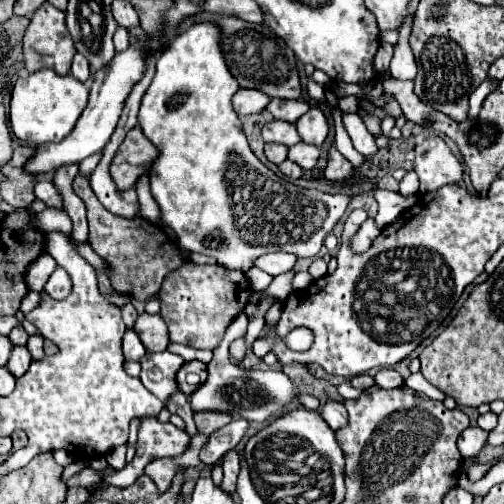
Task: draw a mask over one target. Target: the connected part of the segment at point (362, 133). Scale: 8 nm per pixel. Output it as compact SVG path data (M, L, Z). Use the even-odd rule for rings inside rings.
M344 114L344 126L346 126L346 132L350 134L352 138L352 144L354 148L364 154L366 158L370 158L374 152L376 152L376 144L372 144L370 140L370 132L366 130L362 118L358 114ZM372 150L372 154L370 154Z

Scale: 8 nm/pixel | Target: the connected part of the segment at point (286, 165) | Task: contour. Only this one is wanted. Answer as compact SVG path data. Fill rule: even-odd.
M284 160L278 168L280 168L280 172L282 172L284 176L288 176L288 178L292 178L292 180L296 180L296 178L302 176L302 168L300 168L298 164L290 162L290 160Z

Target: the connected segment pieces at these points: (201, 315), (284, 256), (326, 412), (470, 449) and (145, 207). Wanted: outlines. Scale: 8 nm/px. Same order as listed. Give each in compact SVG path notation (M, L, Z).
M184 262L178 270L170 272L164 278L160 292L160 316L168 324L170 330L170 342L186 344L192 348L208 348L214 350L230 322L244 312L246 304L250 302L254 290L246 278L244 272L240 270L228 270L220 264L194 264Z
M272 252L272 254L264 254L262 258L254 260L254 266L272 274L272 276L278 276L278 274L284 274L288 270L294 268L298 256L296 254L290 254L290 252Z
M328 402L324 408L322 408L322 418L328 422L328 426L332 430L340 430L346 426L348 422L348 412L346 408L340 404L340 402Z
M468 426L468 430L464 430L464 434L460 434L458 438L458 450L464 458L468 456L476 456L482 446L486 444L486 438L488 438L488 432L480 430L480 426Z
M146 172L138 178L138 182L136 182L134 188L136 188L138 198L140 198L140 216L156 224L156 222L160 220L160 210L158 210L154 198L152 198L152 194L150 194L150 188L148 188L148 174L146 174Z

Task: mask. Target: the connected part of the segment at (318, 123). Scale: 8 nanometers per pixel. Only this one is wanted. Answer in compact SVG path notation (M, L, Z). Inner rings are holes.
M310 108L300 122L296 122L296 130L302 138L302 142L312 144L312 146L322 146L322 142L328 136L328 122L326 116L322 114L320 108Z

